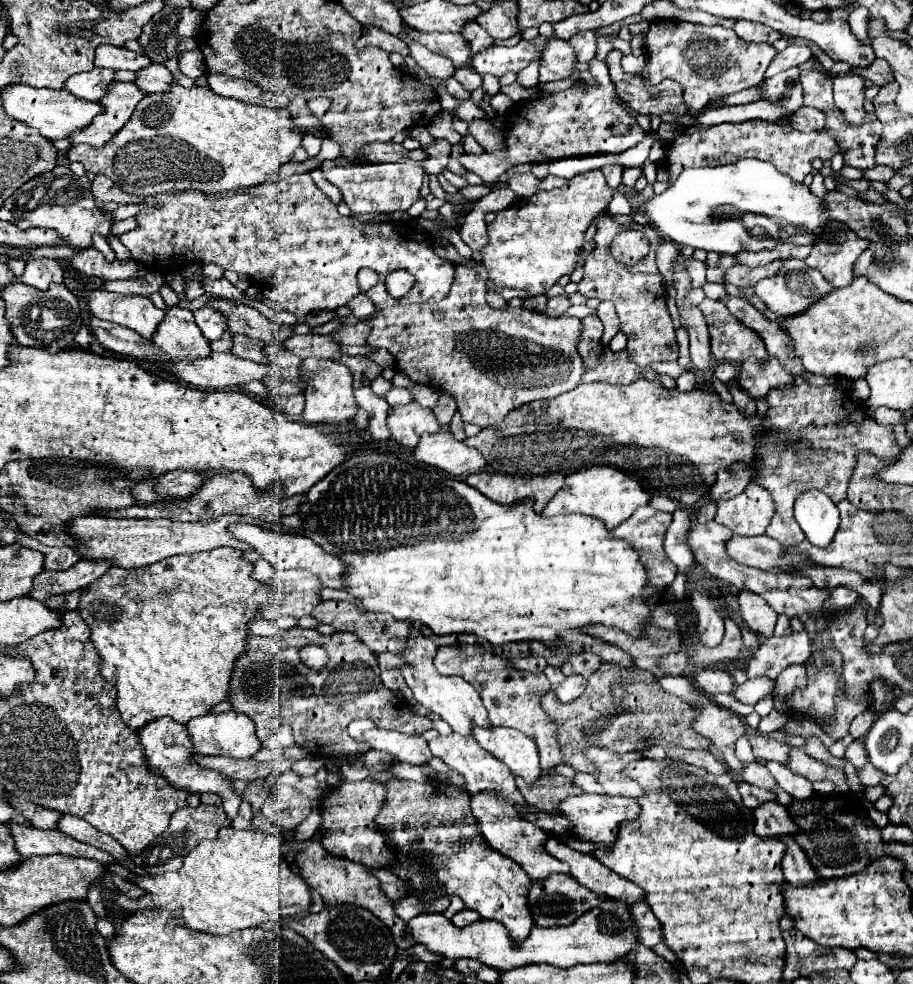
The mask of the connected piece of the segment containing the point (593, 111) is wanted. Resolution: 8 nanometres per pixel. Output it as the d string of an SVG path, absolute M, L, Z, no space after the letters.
M600 59L588 61L590 73L596 79L596 85L578 81L576 85L552 93L544 99L525 102L519 111L507 116L506 157L496 157L494 153L484 151L482 155L462 153L460 163L466 171L476 173L484 183L496 183L498 177L518 163L552 163L564 157L584 157L598 153L622 153L644 139L644 129L636 123L626 107L616 101L616 91L608 75L608 67Z

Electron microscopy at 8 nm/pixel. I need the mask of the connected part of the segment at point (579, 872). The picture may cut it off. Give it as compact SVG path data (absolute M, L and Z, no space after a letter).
M548 837L546 849L552 857L568 863L570 875L592 893L602 893L608 899L618 899L624 903L634 903L644 897L644 893L640 893L640 887L632 885L630 881L624 881L624 877L600 865L600 861L596 861L592 855L574 851L554 837Z

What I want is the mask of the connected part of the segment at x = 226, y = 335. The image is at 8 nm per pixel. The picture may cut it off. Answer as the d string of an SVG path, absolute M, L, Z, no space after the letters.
M227 327L218 341L211 342L211 350L216 352L230 352L232 347L232 334Z

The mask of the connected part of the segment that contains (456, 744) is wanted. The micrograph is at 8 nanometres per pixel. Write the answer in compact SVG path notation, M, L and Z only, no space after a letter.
M458 733L440 735L440 737L432 739L432 741L428 741L428 747L430 747L430 751L432 751L434 757L440 757L450 769L454 769L460 775L464 775L464 779L466 779L466 791L468 793L480 793L480 791L492 789L492 791L502 793L504 797L508 797L516 805L526 803L524 797L520 795L520 791L516 789L514 775L510 773L510 769L502 761L498 761L496 757L492 757L486 749L482 749L472 735L468 735L468 737L458 735Z

